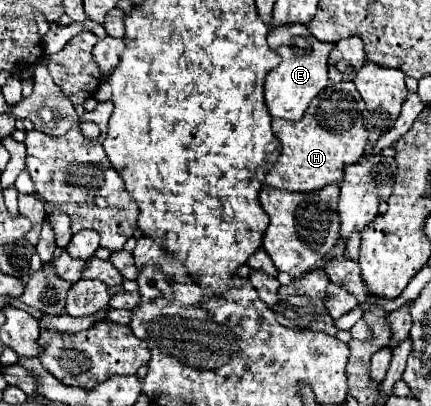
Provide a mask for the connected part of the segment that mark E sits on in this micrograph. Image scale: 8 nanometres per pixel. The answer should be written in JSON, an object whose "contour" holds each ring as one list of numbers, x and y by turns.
{"contour":[[281,25,269,31,267,41,273,49,281,49,281,65,273,71,269,71,265,79,265,103,269,107,271,117,281,117,289,121,299,121,313,101,313,97,327,87,327,57,335,45,321,43,315,37,311,37,307,25]]}

